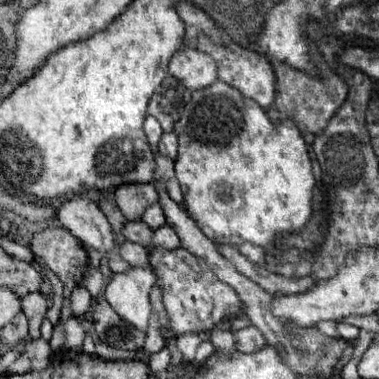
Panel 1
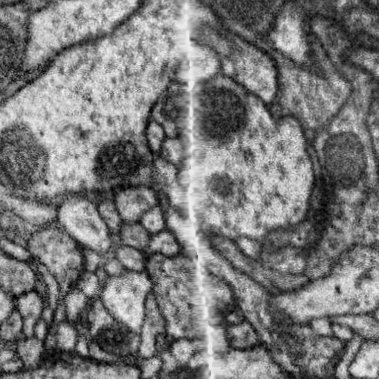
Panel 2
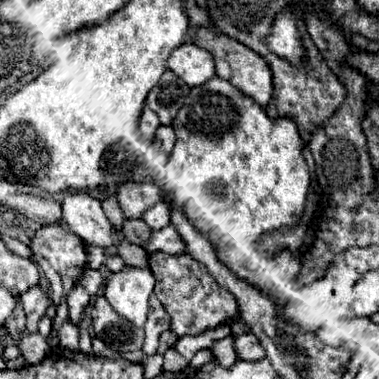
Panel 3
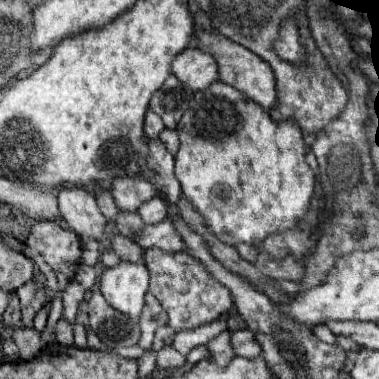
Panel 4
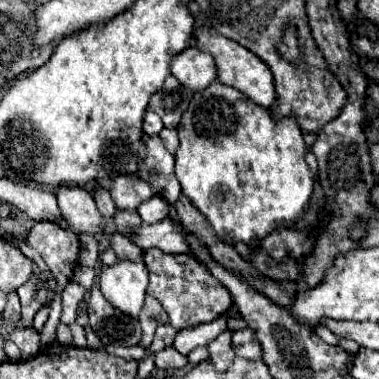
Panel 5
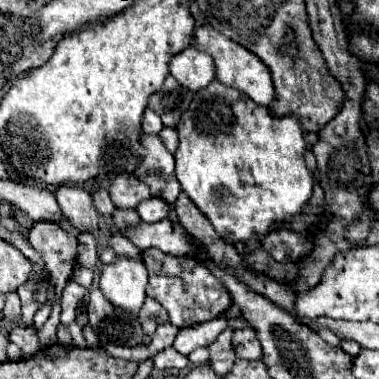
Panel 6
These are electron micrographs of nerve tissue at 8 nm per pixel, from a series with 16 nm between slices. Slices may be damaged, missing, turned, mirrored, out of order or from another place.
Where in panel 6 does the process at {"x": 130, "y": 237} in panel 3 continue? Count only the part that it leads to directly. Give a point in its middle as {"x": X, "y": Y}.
{"x": 123, "y": 218}

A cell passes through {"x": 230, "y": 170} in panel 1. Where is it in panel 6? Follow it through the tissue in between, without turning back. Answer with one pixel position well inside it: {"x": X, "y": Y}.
{"x": 246, "y": 171}

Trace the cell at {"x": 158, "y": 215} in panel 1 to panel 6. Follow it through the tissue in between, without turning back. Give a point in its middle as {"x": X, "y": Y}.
{"x": 152, "y": 211}

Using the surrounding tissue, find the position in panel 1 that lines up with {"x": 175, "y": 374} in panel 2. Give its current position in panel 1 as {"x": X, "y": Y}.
{"x": 183, "y": 367}

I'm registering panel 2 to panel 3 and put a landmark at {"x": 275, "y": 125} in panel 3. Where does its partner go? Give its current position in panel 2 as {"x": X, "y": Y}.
{"x": 279, "y": 122}

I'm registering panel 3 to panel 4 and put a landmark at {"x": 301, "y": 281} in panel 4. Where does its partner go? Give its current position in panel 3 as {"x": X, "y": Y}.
{"x": 295, "y": 278}

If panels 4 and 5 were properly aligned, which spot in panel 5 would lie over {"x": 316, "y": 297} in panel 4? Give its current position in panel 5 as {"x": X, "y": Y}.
{"x": 316, "y": 297}

